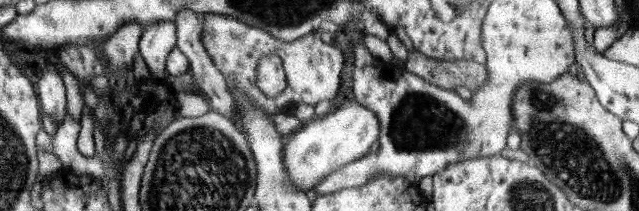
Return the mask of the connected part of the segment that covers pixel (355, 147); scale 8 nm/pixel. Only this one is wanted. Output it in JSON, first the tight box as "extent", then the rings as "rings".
{"extent":[284,102,380,190],"rings":[[[353,102],[331,114],[315,116],[291,133],[284,145],[285,169],[296,187],[309,190],[335,169],[371,154],[371,146],[377,140],[380,140],[380,119],[368,107]]]}

